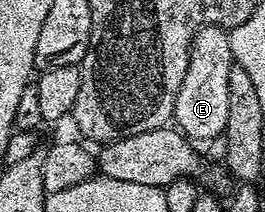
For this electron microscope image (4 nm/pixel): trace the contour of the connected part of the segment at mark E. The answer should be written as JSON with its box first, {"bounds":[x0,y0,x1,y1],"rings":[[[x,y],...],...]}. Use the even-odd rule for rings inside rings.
{"bounds":[173,26,233,140],"rings":[[[202,26],[195,33],[195,39],[191,41],[189,66],[185,72],[185,80],[181,80],[181,88],[177,92],[173,115],[174,125],[188,138],[198,140],[198,138],[217,137],[216,139],[218,139],[224,133],[233,101],[233,95],[231,95],[231,66],[233,70],[230,33],[221,26]]]}

